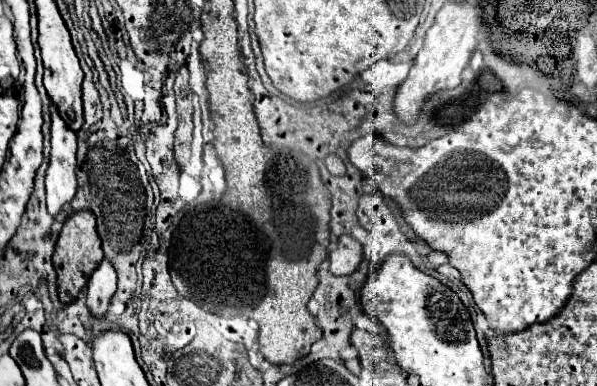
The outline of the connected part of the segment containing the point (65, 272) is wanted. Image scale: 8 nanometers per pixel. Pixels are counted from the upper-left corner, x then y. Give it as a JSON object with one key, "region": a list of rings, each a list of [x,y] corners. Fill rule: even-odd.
{"region":[[[89,209],[75,211],[63,223],[63,229],[59,233],[59,241],[53,253],[53,267],[57,271],[59,299],[63,303],[71,303],[83,291],[83,287],[89,281],[89,275],[93,273],[93,269],[99,265],[101,259],[103,259],[103,249],[101,249],[101,239],[97,235],[97,221],[95,221],[93,211]]]}

